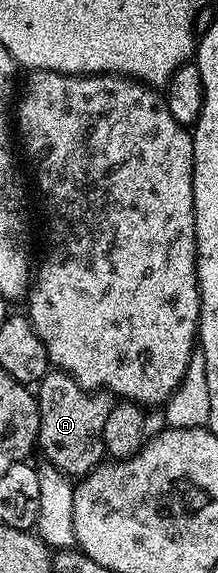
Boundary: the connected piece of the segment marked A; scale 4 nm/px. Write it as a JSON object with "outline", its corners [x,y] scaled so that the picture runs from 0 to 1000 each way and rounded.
{"outline":[[[239,644],[174,670],[174,702],[174,780],[179,785],[202,785],[202,794],[220,799],[206,803],[317,832],[381,832],[427,817],[454,815],[486,794],[468,749],[486,749],[486,728],[514,712],[518,691],[495,686],[390,682],[362,665],[312,649]]]}

